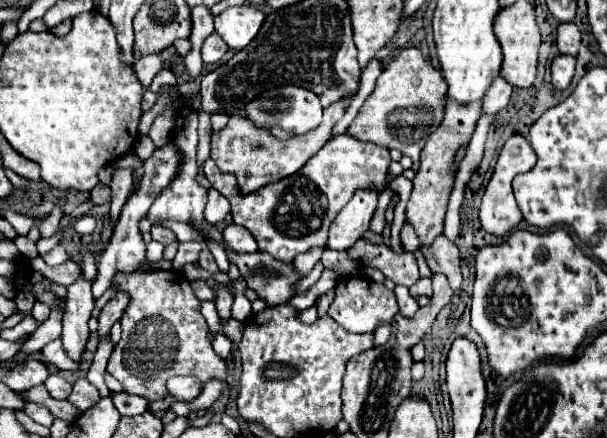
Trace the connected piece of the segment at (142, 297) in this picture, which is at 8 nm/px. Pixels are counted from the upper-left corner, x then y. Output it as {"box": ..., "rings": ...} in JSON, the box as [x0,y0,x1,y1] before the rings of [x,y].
{"box":[108,271,228,401],"rings":[[[146,271],[146,273],[126,273],[116,279],[120,291],[130,293],[130,303],[120,319],[122,337],[108,359],[108,373],[118,379],[126,393],[140,395],[152,401],[164,401],[168,397],[168,379],[174,375],[194,375],[206,385],[212,379],[226,379],[228,365],[216,355],[208,339],[208,325],[198,309],[198,297],[192,293],[188,279],[180,271]]]}

